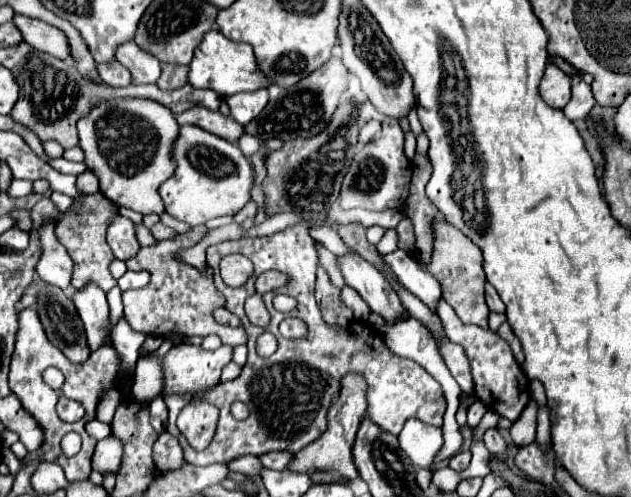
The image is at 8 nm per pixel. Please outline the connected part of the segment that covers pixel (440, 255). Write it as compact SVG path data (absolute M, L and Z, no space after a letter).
M434 218L430 224L434 232L434 244L432 244L432 256L428 264L420 264L420 268L428 274L432 274L442 288L442 300L446 300L458 318L466 324L476 324L480 328L488 328L488 306L484 302L484 270L482 270L482 252L478 252L478 246L470 242L458 228L446 226L442 218Z

